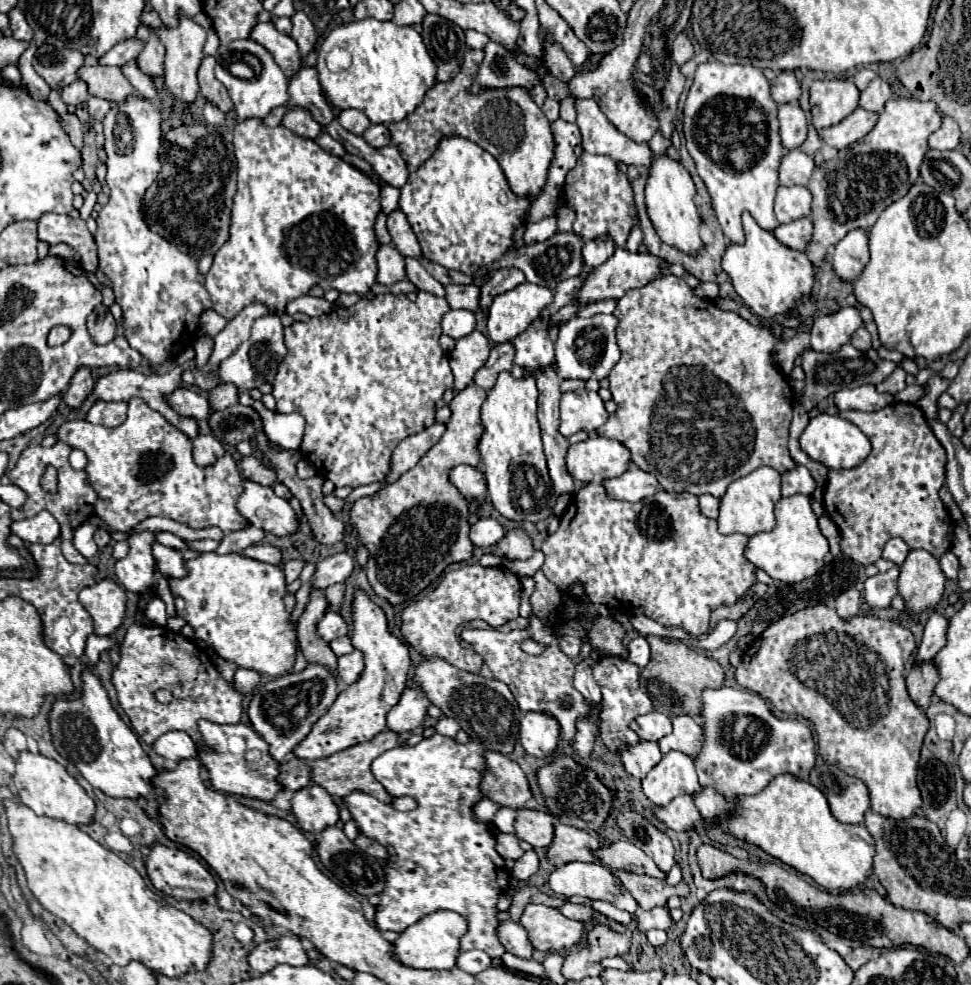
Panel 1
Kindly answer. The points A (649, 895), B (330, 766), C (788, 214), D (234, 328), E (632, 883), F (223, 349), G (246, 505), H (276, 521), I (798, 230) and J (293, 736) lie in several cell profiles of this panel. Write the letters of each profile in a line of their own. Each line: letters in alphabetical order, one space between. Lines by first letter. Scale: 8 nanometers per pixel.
A E
B
C
D F
G H
I
J

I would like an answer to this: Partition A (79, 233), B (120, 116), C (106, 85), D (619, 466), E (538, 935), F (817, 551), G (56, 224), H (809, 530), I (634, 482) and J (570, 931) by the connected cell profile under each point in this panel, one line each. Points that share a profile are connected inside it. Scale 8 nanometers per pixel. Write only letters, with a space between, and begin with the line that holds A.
A G
B
C
D
E J
F H
I

